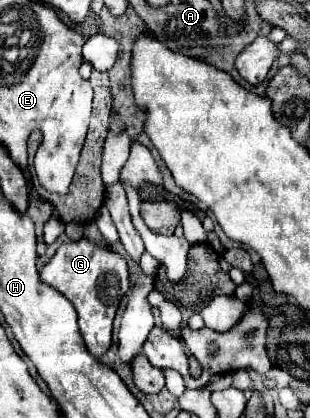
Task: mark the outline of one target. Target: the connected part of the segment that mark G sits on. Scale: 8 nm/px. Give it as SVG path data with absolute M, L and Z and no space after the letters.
M81 238L77 242L61 244L55 256L43 266L39 278L71 300L79 314L79 330L91 356L101 358L111 346L111 326L118 310L119 300L129 290L129 272L125 260L113 250L99 248Z

